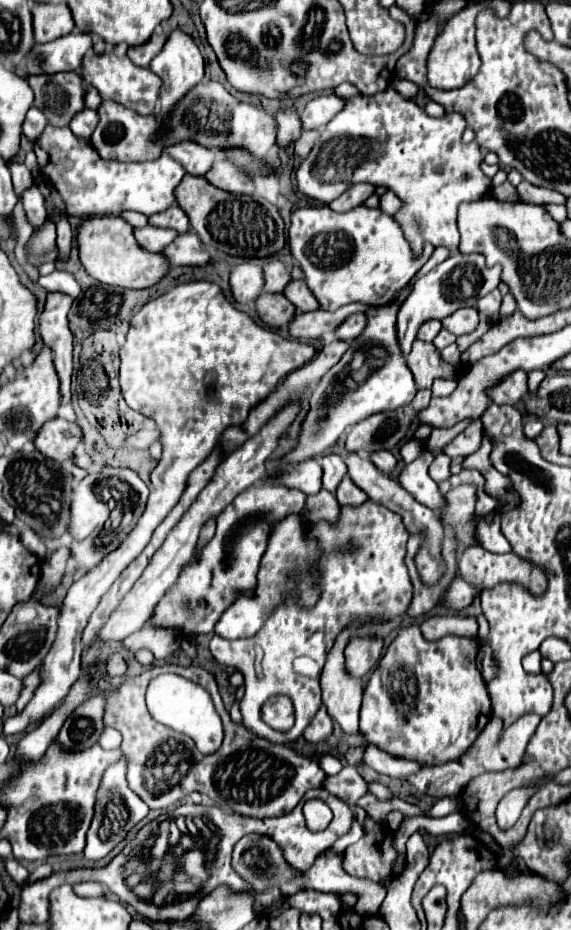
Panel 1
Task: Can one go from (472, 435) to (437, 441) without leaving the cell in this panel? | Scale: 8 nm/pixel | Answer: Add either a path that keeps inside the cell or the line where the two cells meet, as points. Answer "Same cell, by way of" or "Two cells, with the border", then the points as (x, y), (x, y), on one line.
Two cells, with the border (444, 452), (444, 447), (456, 435), (462, 433), (474, 420)

